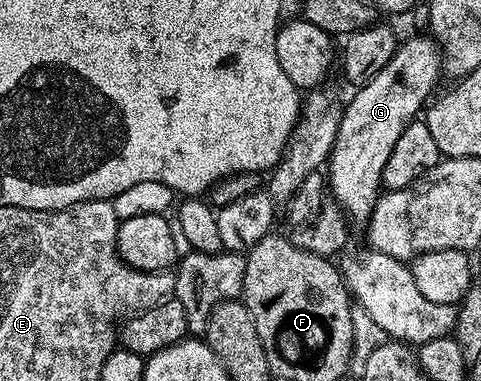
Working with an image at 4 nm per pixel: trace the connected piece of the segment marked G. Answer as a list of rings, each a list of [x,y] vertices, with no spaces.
[[[425,36],[402,39],[391,62],[387,62],[387,66],[383,66],[371,82],[356,89],[349,104],[347,100],[344,105],[339,134],[327,161],[327,188],[332,199],[333,196],[337,199],[334,200],[336,207],[354,225],[368,225],[373,207],[377,205],[377,197],[383,192],[383,166],[387,166],[387,158],[391,158],[391,150],[395,142],[399,142],[399,134],[403,134],[411,121],[418,119],[419,113],[434,95],[433,87],[437,79],[442,79],[441,49],[436,39]]]

